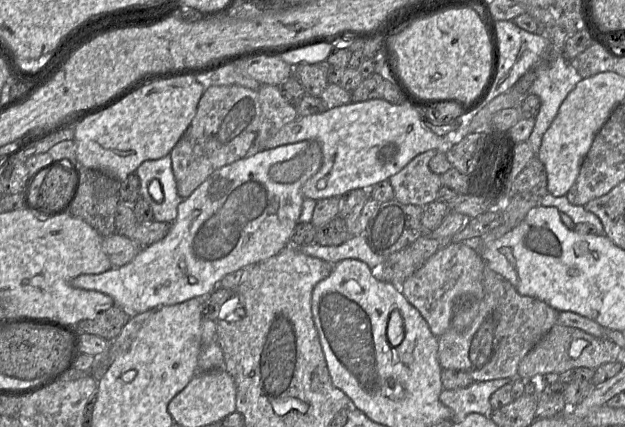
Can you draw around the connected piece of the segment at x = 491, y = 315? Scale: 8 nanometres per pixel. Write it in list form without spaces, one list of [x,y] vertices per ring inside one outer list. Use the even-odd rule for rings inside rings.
[[[485,265],[484,296],[478,314],[464,331],[447,331],[438,337],[438,360],[442,369],[469,374],[475,382],[518,378],[521,360],[557,324],[559,312],[545,302],[518,293],[501,275]]]

